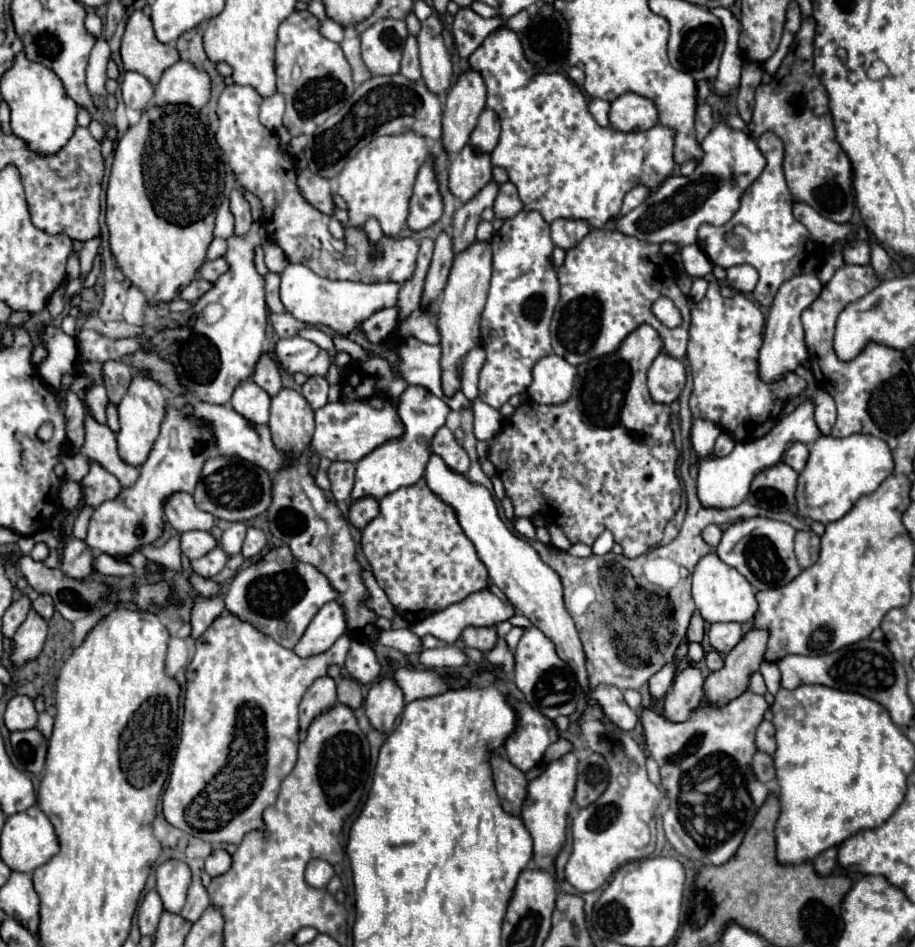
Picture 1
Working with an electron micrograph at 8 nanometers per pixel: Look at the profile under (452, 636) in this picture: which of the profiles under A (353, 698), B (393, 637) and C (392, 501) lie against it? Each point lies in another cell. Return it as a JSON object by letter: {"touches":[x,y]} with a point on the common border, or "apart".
{"A":"apart","B":{"touches":[414,632]},"C":{"touches":[444,608]}}

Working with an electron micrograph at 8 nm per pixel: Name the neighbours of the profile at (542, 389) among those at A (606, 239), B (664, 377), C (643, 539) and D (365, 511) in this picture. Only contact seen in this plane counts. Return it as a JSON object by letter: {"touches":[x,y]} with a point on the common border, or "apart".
{"A":{"touches":[564,359]},"B":"apart","C":{"touches":[563,402]},"D":"apart"}

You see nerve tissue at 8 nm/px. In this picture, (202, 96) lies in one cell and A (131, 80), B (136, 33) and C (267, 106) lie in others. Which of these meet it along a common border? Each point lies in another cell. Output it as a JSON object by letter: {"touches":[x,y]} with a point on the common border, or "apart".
{"A":{"touches":[153,95]},"B":{"touches":[164,71]},"C":"apart"}

